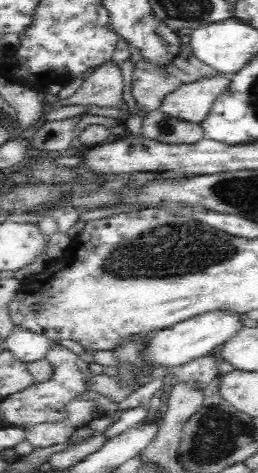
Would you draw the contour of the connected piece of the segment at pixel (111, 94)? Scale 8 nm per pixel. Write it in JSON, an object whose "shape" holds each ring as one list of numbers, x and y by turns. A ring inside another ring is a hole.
{"shape":[[113,60,106,61,96,67,74,94,59,99,58,106,81,104,120,109,122,88,124,88,124,78,120,66,116,66]]}

